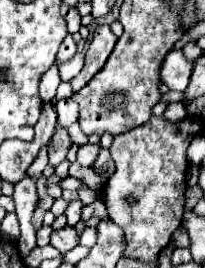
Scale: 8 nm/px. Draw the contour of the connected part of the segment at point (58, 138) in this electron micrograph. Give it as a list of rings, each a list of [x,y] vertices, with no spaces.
[[[61,126],[55,128],[55,134],[51,138],[51,150],[49,150],[49,164],[51,166],[57,166],[59,162],[63,162],[67,158],[67,152],[69,148],[73,146],[71,138],[69,138],[69,132]]]

